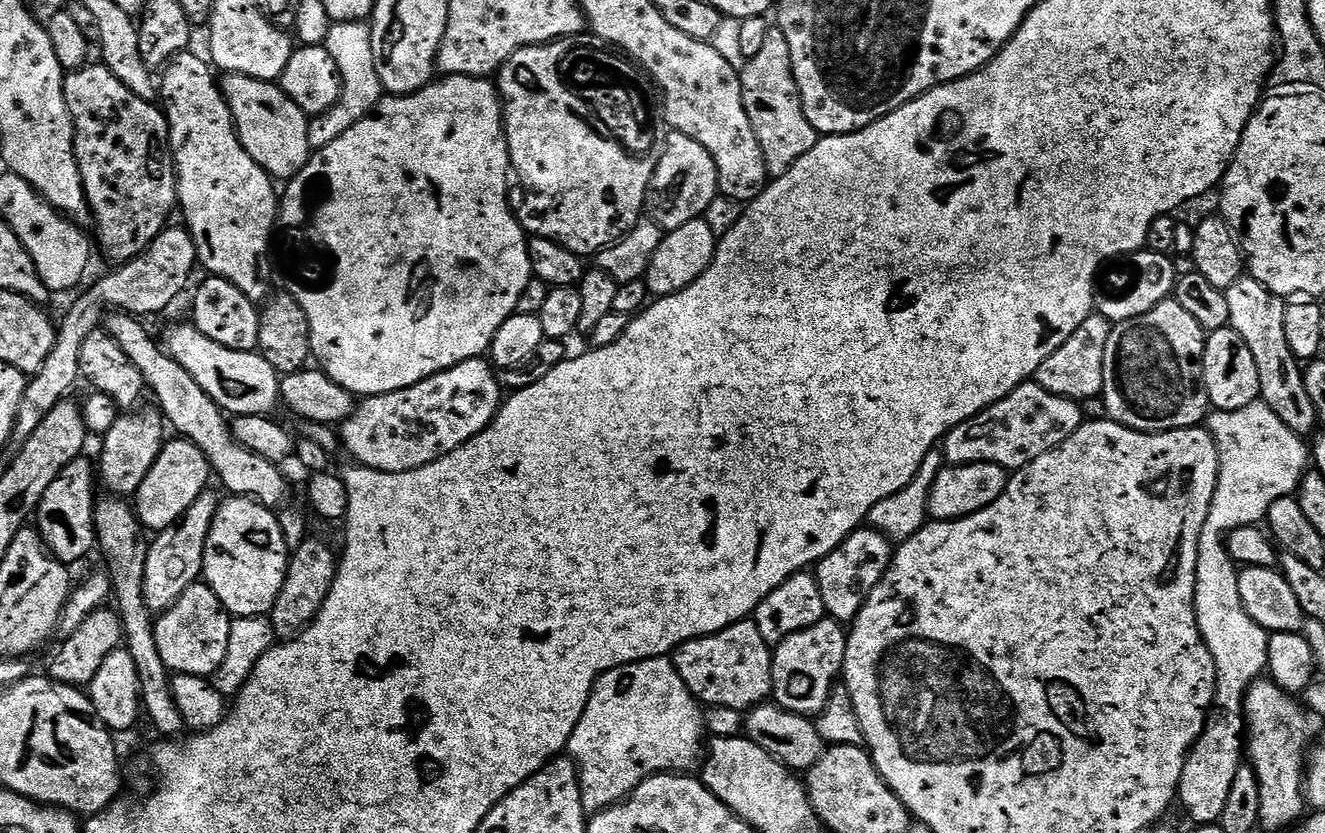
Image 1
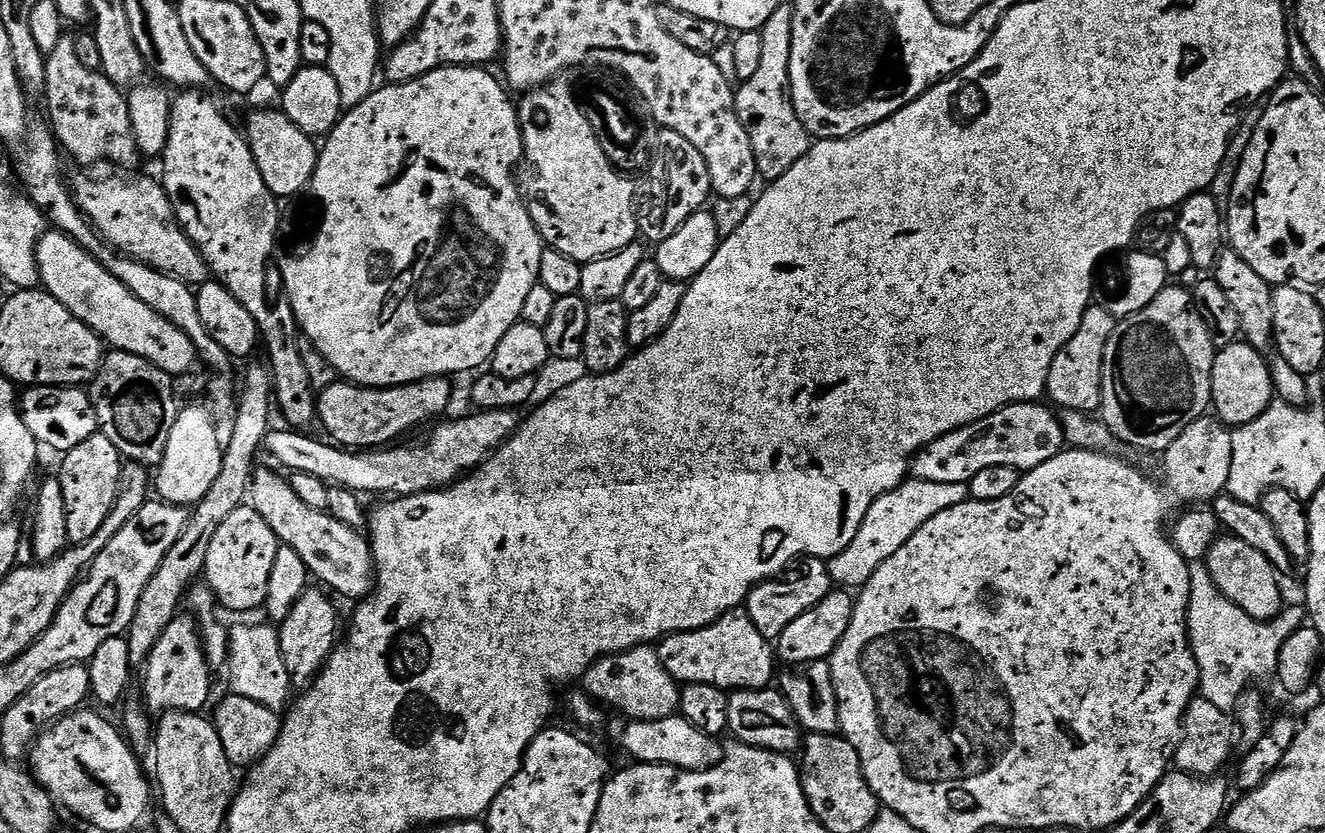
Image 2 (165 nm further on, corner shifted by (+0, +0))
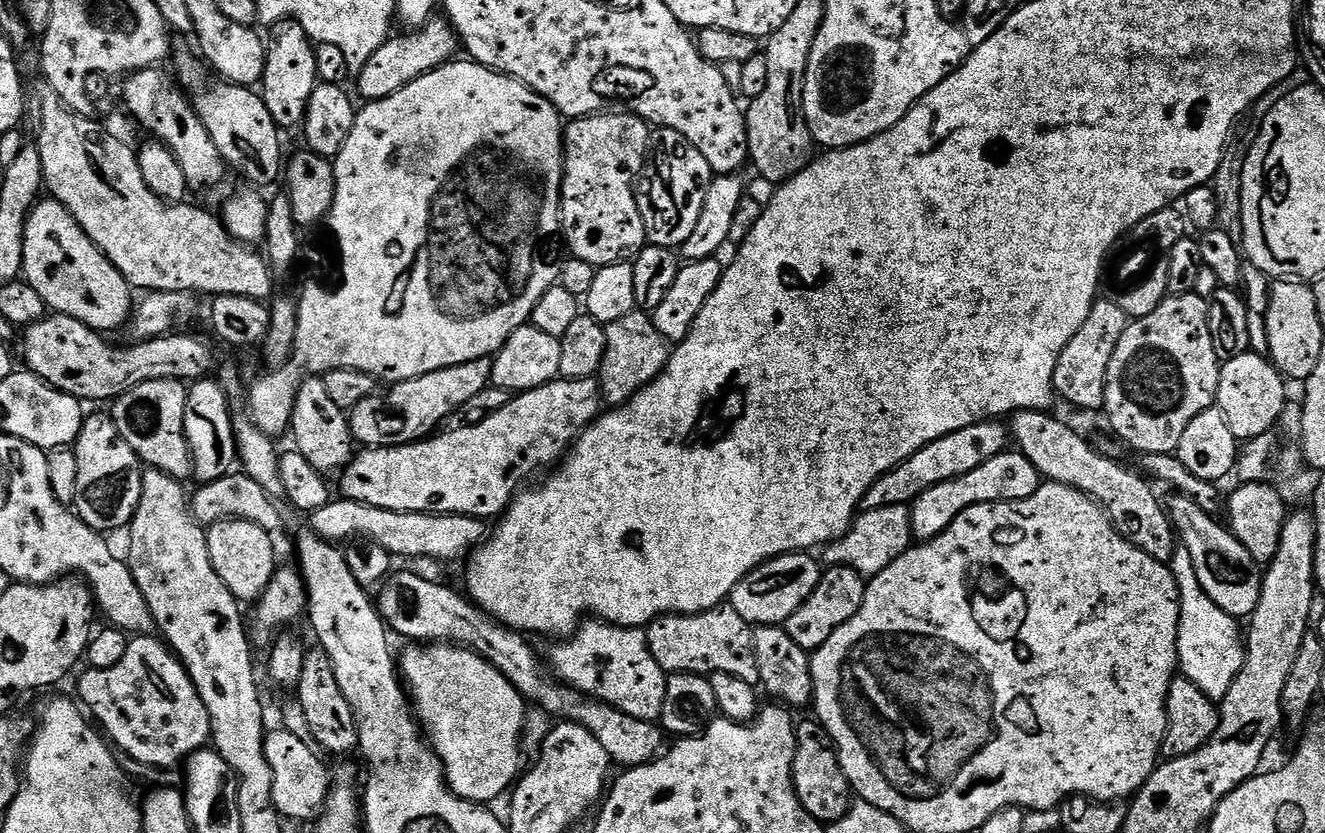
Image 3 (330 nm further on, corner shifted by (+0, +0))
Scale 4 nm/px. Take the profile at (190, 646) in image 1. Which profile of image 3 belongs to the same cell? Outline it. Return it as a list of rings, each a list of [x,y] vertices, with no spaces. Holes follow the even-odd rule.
[[[152,634],[133,635],[126,646],[126,654],[122,657],[122,662],[118,662],[118,666],[84,670],[80,676],[78,700],[90,713],[91,719],[106,733],[107,739],[121,753],[124,751],[129,756],[129,761],[163,770],[172,768],[175,764],[183,765],[192,753],[209,743],[212,719],[202,698],[196,692],[194,682],[188,677],[187,668],[181,664],[180,657],[163,639],[155,640],[156,638]]]

